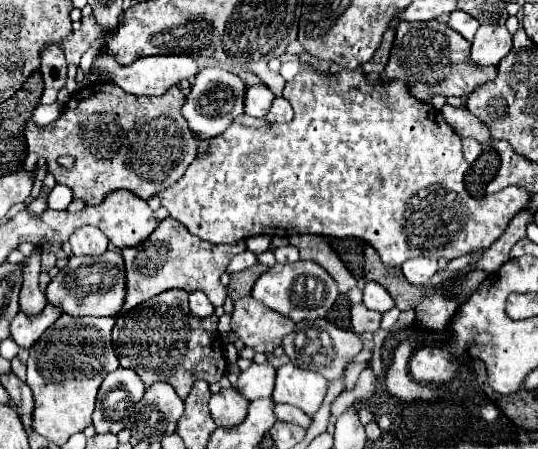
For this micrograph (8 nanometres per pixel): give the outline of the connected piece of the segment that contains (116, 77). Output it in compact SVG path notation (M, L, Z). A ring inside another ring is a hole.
M104 46L96 58L96 68L104 74L110 76L110 80L114 84L118 84L124 92L130 92L130 94L136 94L136 96L160 96L164 94L170 86L182 82L182 80L188 80L188 78L194 78L198 74L198 64L186 56L186 54L168 54L147 56L144 58L138 58L136 62L132 62L130 66L120 66L108 52L108 48Z

